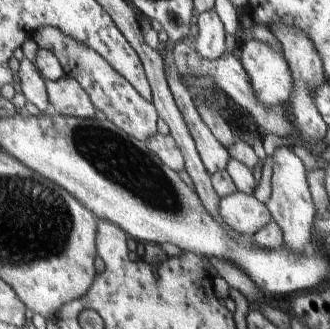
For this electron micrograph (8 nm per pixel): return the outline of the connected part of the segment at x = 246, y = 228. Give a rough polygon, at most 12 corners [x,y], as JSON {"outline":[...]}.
{"outline":[[235,192],[220,198],[225,222],[251,238],[273,221],[267,203]]}

